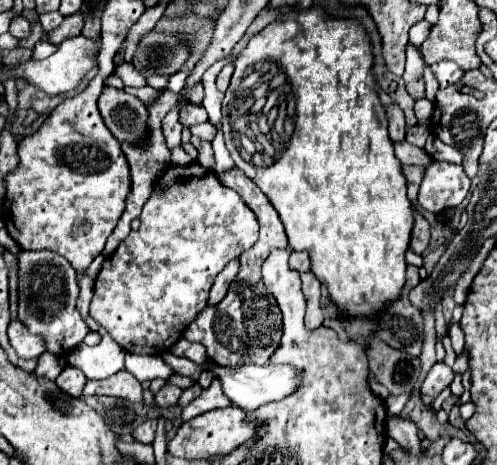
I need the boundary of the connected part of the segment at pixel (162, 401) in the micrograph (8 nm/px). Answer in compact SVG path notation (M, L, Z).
M164 385L158 391L158 395L156 395L156 403L158 403L158 407L170 407L170 405L176 405L180 395L182 395L180 387L176 387L176 385Z

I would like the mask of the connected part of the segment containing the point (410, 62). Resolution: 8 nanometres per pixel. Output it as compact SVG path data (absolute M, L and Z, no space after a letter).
M408 43L406 45L406 71L404 71L404 81L410 83L410 81L420 79L422 73L424 73L424 69L426 69L426 63L422 59L420 49L416 45Z

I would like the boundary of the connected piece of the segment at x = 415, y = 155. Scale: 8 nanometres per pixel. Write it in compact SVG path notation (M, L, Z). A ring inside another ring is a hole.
M406 141L396 145L396 157L402 161L402 165L420 165L420 167L428 167L434 161L422 147L414 147Z

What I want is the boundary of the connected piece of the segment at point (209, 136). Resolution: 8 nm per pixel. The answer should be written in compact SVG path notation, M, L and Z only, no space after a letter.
M210 123L194 125L190 131L192 131L192 135L196 135L196 137L200 137L200 139L204 139L204 141L212 141L214 135L216 135L216 129L214 129Z

